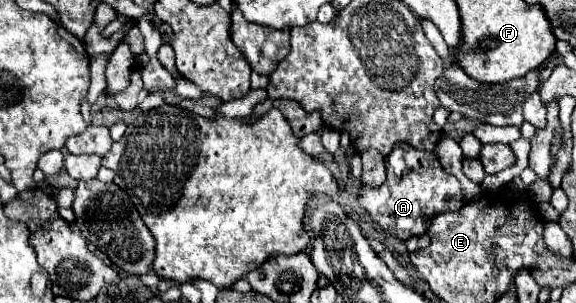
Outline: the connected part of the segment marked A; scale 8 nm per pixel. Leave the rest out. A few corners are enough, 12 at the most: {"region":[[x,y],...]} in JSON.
{"region":[[407,143],[405,172],[386,162],[359,204],[399,240],[463,206],[461,184],[435,152]]}

